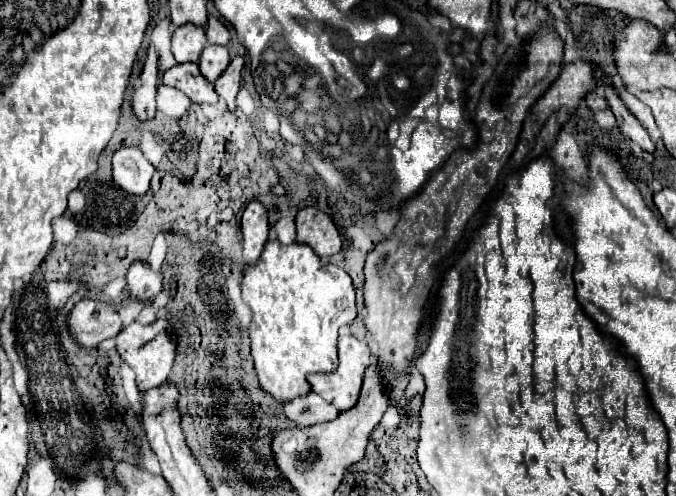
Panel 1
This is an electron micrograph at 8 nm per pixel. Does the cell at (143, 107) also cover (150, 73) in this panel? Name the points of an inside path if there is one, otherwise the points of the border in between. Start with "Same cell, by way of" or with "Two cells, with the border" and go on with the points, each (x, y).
Same cell, by way of (148, 90)

